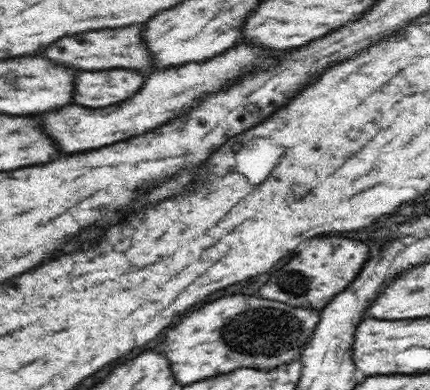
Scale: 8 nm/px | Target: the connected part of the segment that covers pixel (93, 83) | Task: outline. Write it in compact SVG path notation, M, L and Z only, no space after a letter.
M115 68L109 72L81 72L75 82L73 102L89 108L103 108L131 98L141 86L143 76L125 68Z

